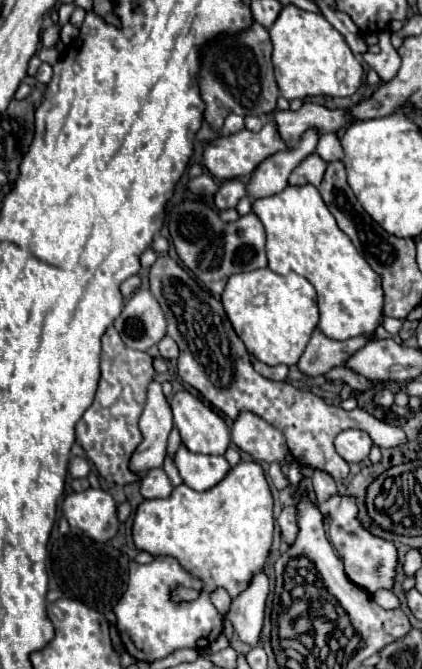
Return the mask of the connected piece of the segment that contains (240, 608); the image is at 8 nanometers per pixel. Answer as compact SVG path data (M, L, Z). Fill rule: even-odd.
M265 573L253 575L249 587L243 593L239 593L235 599L231 599L229 611L225 615L225 619L233 625L241 641L249 645L255 645L259 641L267 593L269 593L267 575Z

